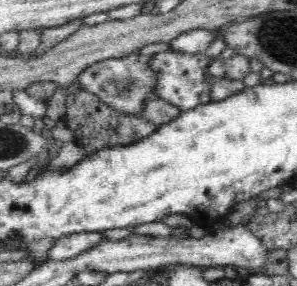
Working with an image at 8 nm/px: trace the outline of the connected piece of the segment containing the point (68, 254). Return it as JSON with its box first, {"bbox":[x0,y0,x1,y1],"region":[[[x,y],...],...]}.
{"bbox":[48,232,104,261],"region":[[[100,232],[73,233],[59,237],[49,249],[48,258],[53,261],[64,261],[78,257],[87,249],[98,245],[104,238]]]}

